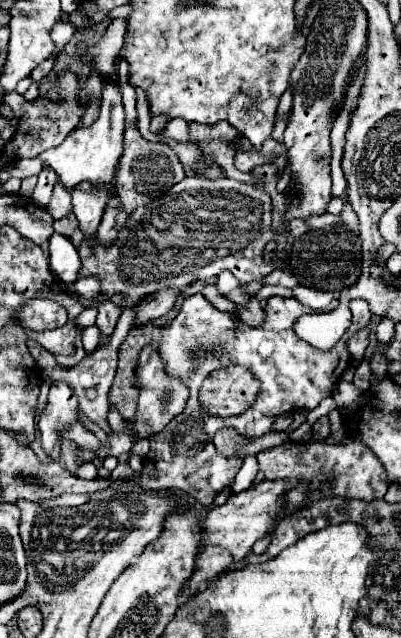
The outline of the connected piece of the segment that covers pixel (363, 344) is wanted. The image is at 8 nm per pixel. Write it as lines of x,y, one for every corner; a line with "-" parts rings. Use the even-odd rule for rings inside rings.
364,327
360,329
350,341
348,341
348,351
350,351
350,357
354,361
362,361
364,359
364,353
366,353
366,347
368,347
368,333
370,329

